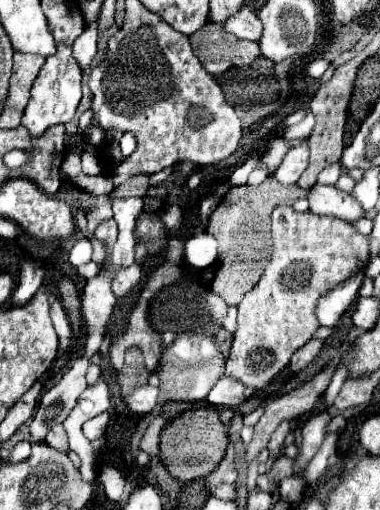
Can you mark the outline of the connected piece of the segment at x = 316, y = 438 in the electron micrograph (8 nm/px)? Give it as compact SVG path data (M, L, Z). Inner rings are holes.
M323 411L307 419L303 425L303 443L299 447L299 455L295 457L295 473L307 465L307 461L313 459L313 455L319 451L325 435L327 435L327 425L333 419L331 411Z

